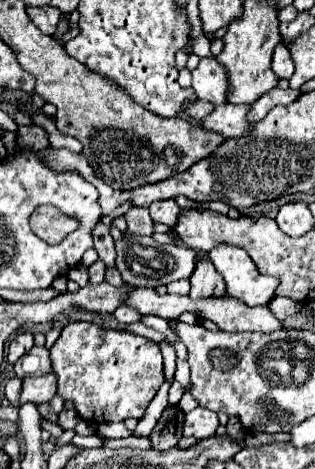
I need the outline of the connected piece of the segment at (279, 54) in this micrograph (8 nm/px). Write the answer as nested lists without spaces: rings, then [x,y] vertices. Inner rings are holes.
[[[283,43],[277,45],[277,49],[273,51],[273,71],[277,77],[281,79],[289,79],[293,75],[293,61],[291,61],[291,55],[287,51],[287,47]]]

